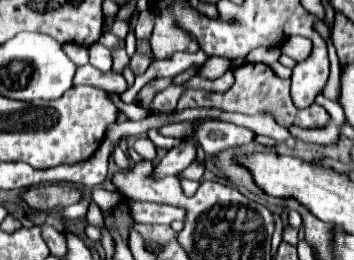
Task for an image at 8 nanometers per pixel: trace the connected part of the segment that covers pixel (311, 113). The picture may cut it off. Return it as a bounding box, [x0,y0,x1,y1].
[177,64,331,128]

